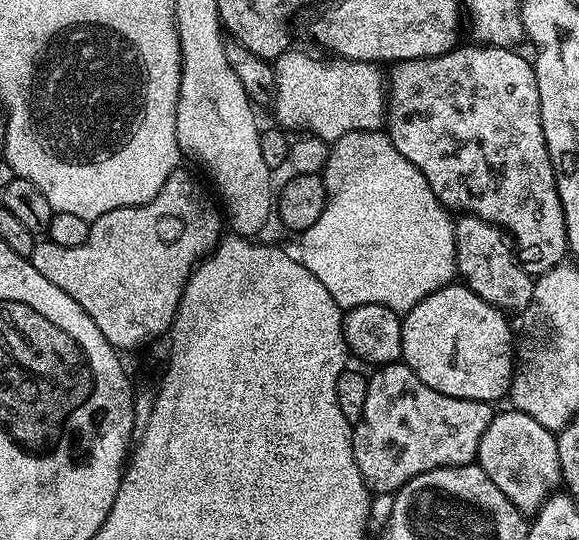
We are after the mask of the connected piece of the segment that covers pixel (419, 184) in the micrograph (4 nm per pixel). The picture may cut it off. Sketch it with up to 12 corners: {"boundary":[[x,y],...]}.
{"boundary":[[386,132],[330,143],[298,257],[340,308],[456,281],[455,224]]}

